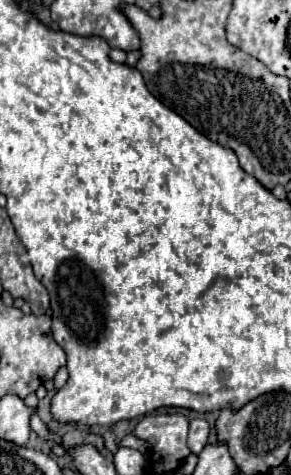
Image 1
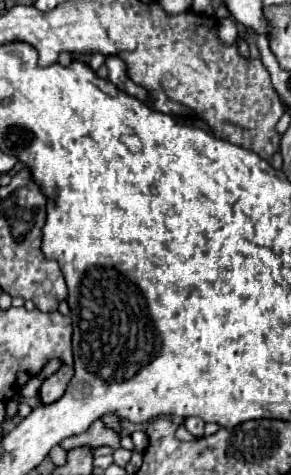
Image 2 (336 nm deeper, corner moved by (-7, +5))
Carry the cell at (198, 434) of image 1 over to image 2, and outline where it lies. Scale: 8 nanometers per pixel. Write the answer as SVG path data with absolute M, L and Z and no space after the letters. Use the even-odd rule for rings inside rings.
M188 417L188 419L184 421L184 427L186 427L192 435L196 435L196 437L202 437L202 435L204 435L204 421L202 421L200 417Z

